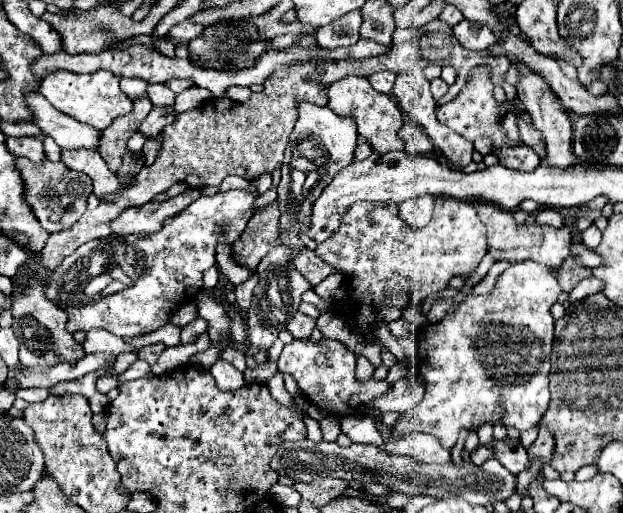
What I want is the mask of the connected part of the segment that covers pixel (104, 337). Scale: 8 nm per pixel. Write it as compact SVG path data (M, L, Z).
M93 329L87 332L86 340L82 345L86 354L95 353L123 353L133 349L122 338L103 329Z

